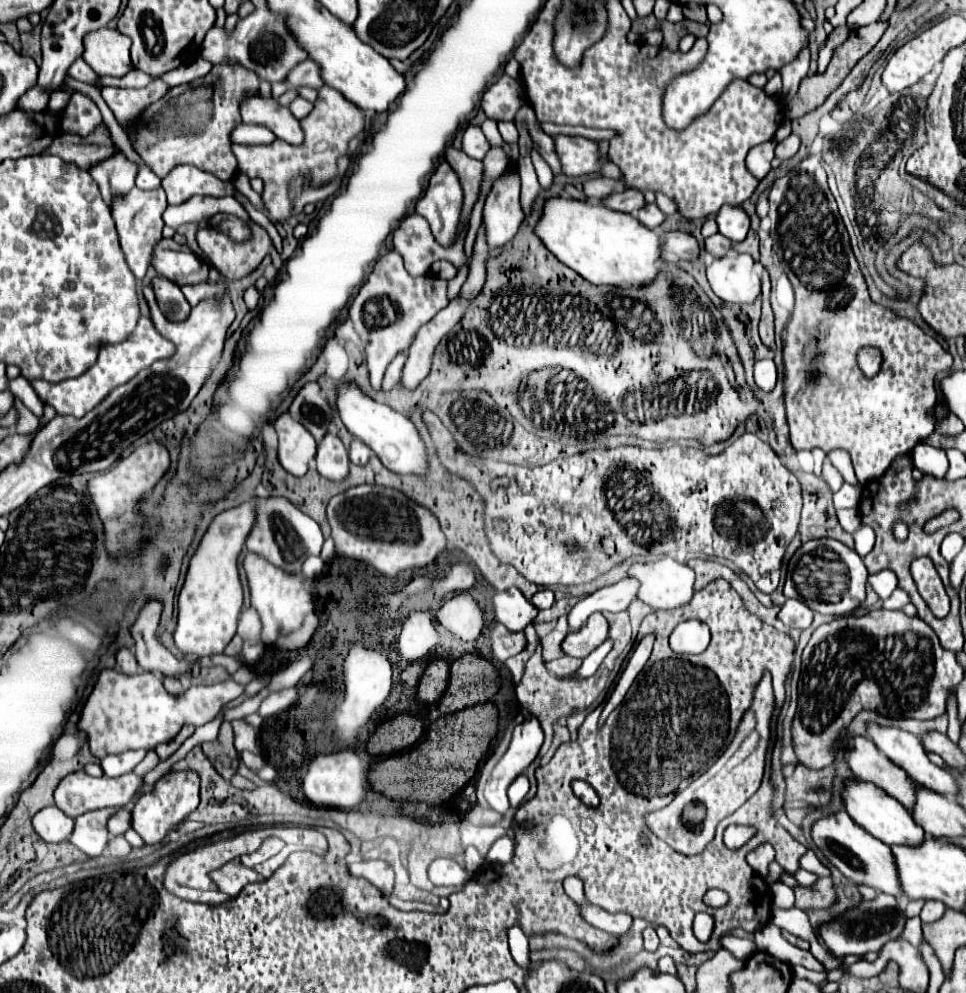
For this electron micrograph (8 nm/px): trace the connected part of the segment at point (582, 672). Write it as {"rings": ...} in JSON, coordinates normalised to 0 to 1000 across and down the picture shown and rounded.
{"rings":[[[628,642],[622,651],[618,651],[618,655],[614,655],[614,657],[604,665],[601,673],[597,675],[597,679],[595,679],[595,681],[591,681],[591,685],[604,685],[604,683],[614,681],[614,679],[618,677],[620,669],[624,667],[624,663],[633,657],[633,653],[635,653],[635,645],[633,645],[633,642]]]}

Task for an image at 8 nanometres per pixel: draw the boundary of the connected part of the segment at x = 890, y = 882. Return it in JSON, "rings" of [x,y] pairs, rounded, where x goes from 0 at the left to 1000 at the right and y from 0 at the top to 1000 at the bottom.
{"rings":[[[875,816],[866,818],[864,822],[846,826],[842,830],[842,848],[846,854],[856,862],[856,866],[871,876],[871,880],[881,886],[883,890],[895,890],[906,894],[908,898],[922,900],[927,904],[935,904],[935,892],[927,874],[927,864],[924,858],[918,850],[910,848],[908,844],[902,844],[889,830],[885,830]]]}

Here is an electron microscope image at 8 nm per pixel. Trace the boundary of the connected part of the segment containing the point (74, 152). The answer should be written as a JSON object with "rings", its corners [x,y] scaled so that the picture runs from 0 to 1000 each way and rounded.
{"rings":[[[100,129],[90,139],[61,135],[61,139],[55,141],[55,145],[45,153],[49,157],[61,157],[63,161],[78,165],[82,169],[92,169],[94,165],[115,157],[119,153],[119,147],[115,143],[115,137],[109,129]]]}

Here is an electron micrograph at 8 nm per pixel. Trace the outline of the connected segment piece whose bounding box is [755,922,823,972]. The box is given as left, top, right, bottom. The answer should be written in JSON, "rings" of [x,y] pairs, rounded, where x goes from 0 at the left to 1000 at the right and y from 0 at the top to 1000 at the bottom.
{"rings":[[[798,928],[782,939],[782,951],[784,951],[786,959],[793,959],[802,965],[808,965],[811,969],[815,969],[819,973],[829,972],[835,977],[852,979],[852,973],[842,965],[839,958],[829,957],[823,955],[821,951],[817,951],[808,943],[808,937]]]}

